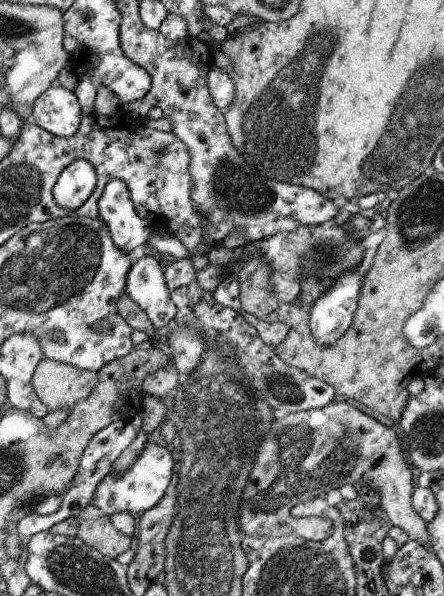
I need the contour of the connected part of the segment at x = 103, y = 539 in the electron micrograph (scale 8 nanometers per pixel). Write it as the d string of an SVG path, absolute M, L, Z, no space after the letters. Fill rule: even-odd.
M90 504L78 514L77 518L79 524L75 536L91 548L114 559L130 549L131 537L113 526L110 516L100 508Z

